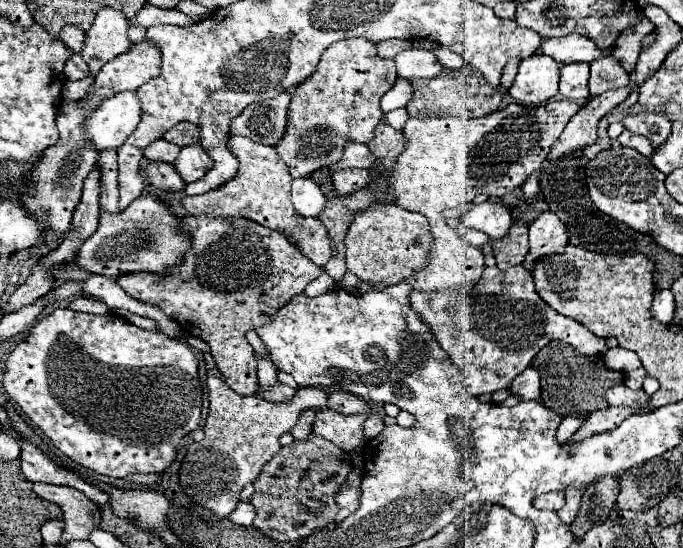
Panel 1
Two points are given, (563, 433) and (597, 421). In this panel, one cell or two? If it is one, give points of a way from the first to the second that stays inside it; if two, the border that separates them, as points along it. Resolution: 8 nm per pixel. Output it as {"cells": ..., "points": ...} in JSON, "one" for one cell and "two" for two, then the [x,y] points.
{"cells":"two","points":[[571,440],[571,437],[582,427],[582,424],[584,424],[584,422],[586,421],[586,417]]}

